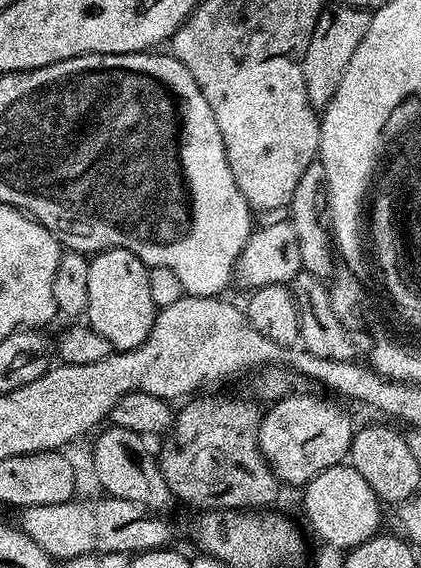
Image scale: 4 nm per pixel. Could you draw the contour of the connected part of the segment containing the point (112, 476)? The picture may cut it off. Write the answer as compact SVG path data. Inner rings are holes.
M111 424L106 428L97 434L98 442L94 445L94 477L102 484L102 493L121 500L131 500L151 511L164 511L162 509L175 504L176 498L160 471L158 458L146 446L147 438L118 425Z

